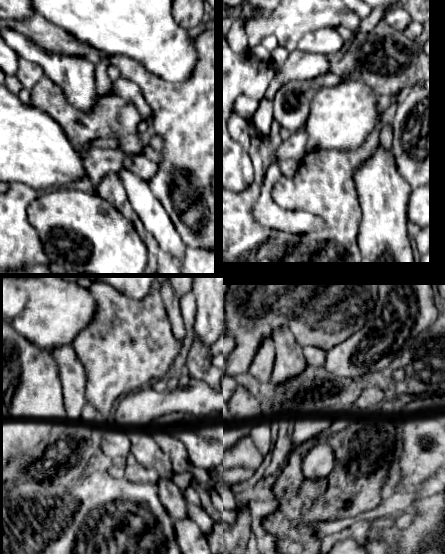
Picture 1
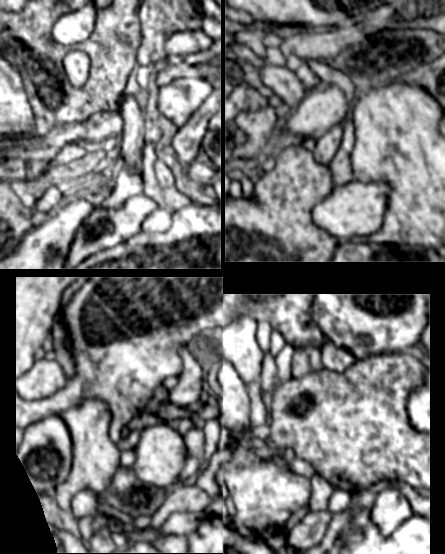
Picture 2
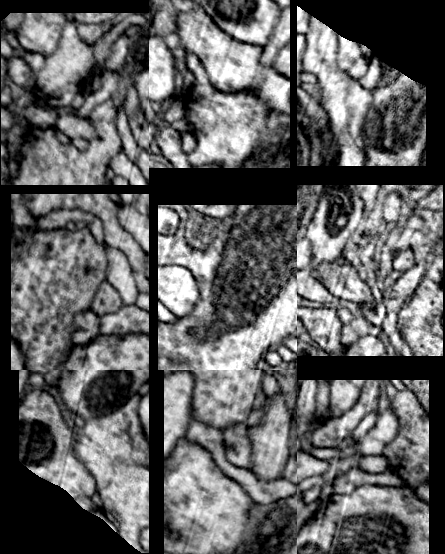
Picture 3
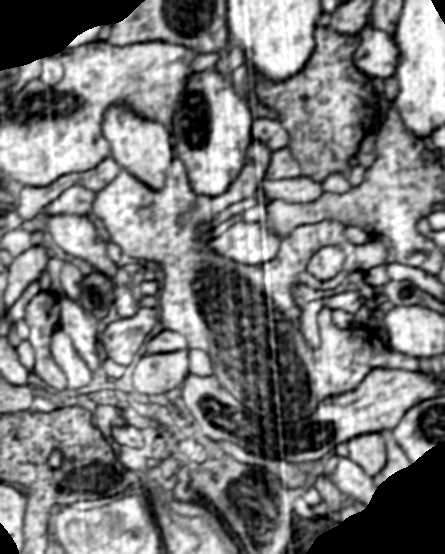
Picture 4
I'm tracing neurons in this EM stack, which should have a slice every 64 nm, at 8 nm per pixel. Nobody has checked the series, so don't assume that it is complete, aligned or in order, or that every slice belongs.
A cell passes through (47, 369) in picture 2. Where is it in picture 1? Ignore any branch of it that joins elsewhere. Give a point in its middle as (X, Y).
(424, 207)

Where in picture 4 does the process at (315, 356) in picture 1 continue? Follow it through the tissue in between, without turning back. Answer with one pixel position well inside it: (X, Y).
(201, 364)

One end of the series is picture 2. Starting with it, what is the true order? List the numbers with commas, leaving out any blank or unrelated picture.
2, 3, 4, 1

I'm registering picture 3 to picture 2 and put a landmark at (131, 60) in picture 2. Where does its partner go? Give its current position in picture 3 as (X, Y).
(405, 386)

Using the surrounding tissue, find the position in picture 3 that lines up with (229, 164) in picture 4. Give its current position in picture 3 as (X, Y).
(124, 341)

